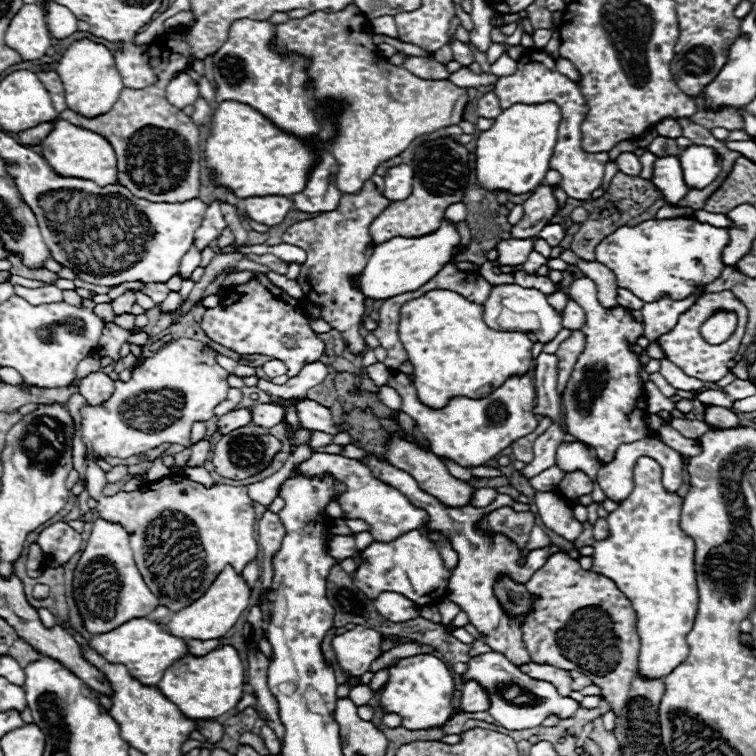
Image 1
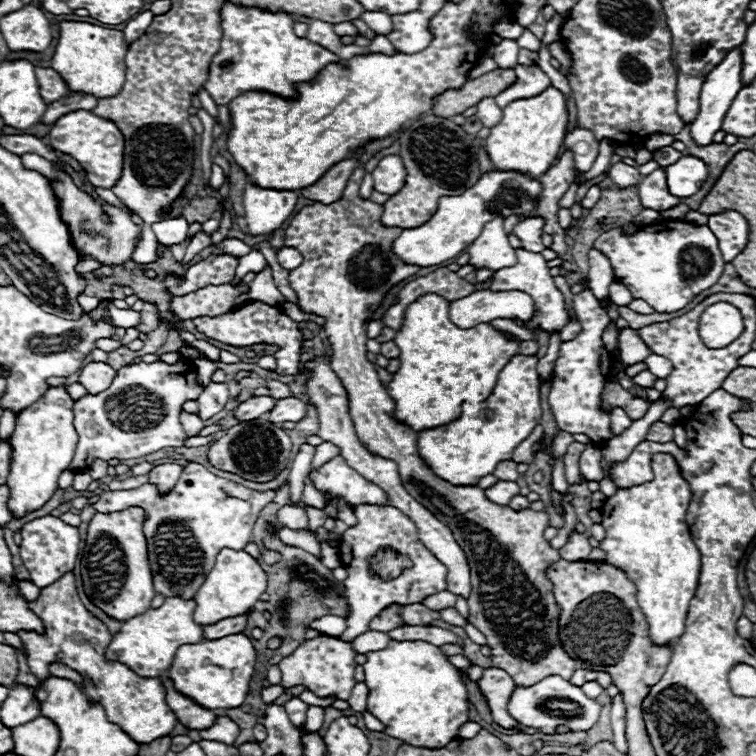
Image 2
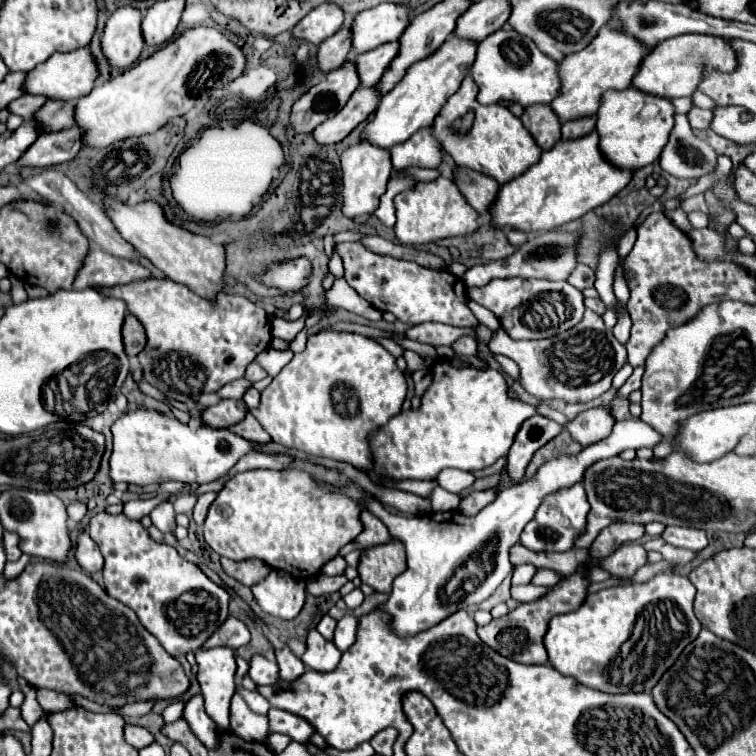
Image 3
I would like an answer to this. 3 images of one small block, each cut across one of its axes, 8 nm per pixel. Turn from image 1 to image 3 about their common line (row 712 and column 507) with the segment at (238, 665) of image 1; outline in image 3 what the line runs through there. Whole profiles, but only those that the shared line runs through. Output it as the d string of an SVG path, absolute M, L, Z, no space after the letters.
M596 130L576 140L560 140L554 148L542 152L538 164L500 186L498 198L490 208L496 228L508 226L522 232L546 232L584 216L626 188L634 170L624 170L608 162L598 142L600 136Z

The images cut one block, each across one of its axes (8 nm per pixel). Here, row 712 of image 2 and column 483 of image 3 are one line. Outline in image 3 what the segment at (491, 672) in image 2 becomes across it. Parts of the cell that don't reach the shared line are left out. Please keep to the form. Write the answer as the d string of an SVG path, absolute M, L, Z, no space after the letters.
M484 490L484 492L470 492L460 500L460 512L464 516L476 516L484 506L488 506L496 496L494 490Z

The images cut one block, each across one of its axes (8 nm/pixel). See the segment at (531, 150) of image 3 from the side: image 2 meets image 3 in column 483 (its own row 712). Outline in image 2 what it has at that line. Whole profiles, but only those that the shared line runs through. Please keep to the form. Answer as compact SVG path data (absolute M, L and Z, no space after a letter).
M72 572L64 574L54 584L40 590L38 600L28 602L28 608L42 620L44 634L18 630L16 634L22 640L26 650L26 664L30 672L44 682L50 678L50 664L64 664L78 674L82 674L80 688L84 694L100 704L108 720L122 726L122 730L136 742L148 744L160 736L168 736L176 724L176 714L166 704L166 692L158 678L142 678L134 674L126 664L106 660L106 648L112 642L112 634L102 620L88 612L78 596L76 578Z

